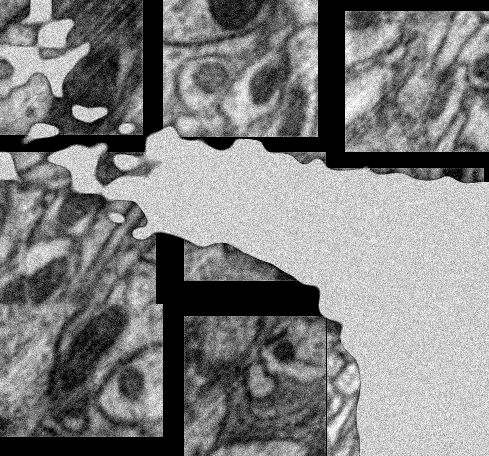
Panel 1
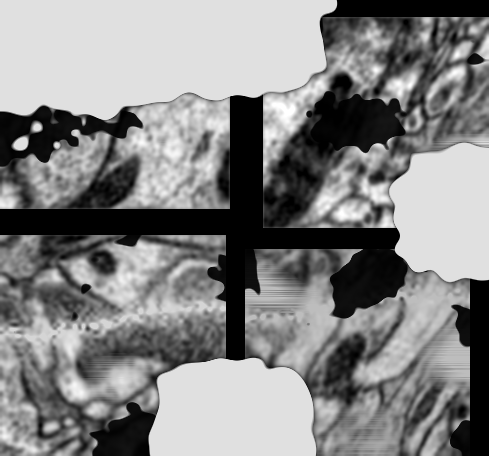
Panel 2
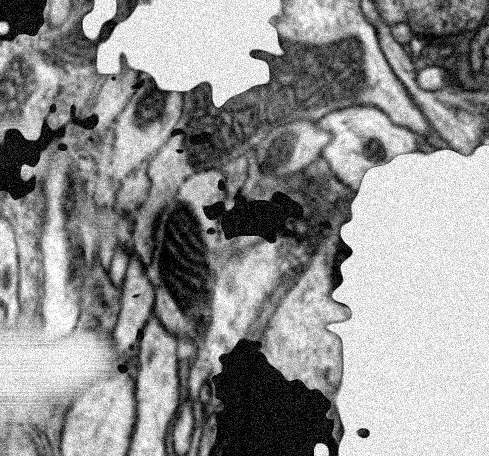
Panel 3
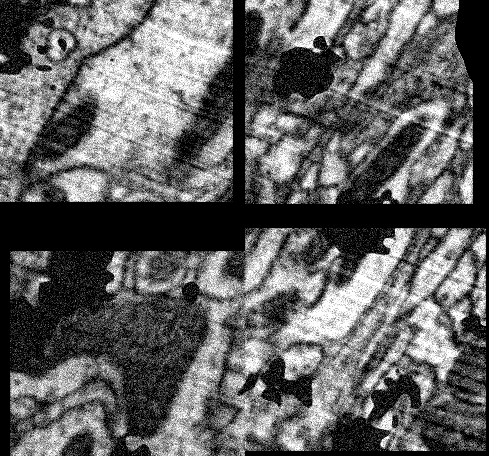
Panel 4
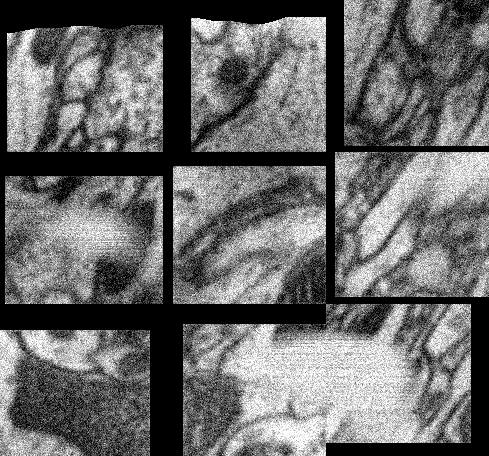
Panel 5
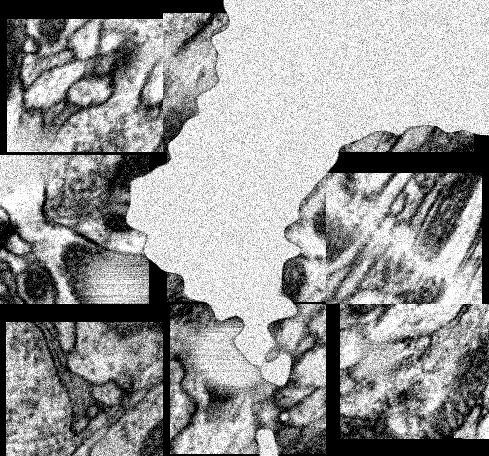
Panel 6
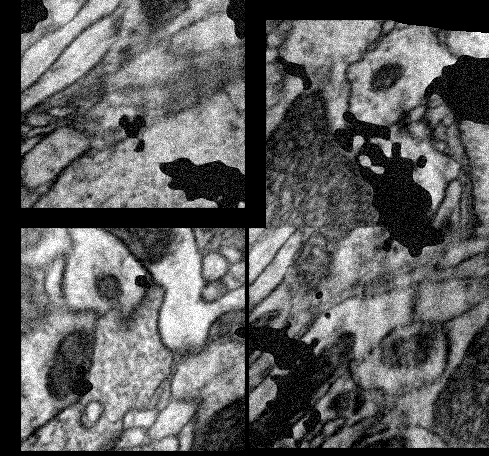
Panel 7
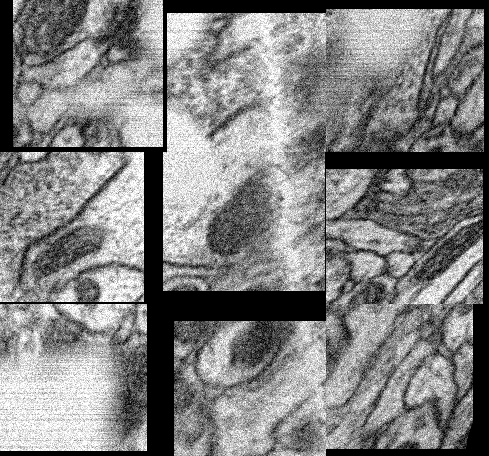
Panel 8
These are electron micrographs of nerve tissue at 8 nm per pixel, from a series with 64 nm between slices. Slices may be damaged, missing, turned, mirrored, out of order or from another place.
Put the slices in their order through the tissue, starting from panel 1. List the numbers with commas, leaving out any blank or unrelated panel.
1, 8, 2, 4, 6, 7, 5, 3

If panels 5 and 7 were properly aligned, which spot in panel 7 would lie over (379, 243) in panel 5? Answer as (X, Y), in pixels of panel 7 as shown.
(71, 49)

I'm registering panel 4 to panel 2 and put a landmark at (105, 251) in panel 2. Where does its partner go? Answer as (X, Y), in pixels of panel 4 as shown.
(61, 192)

